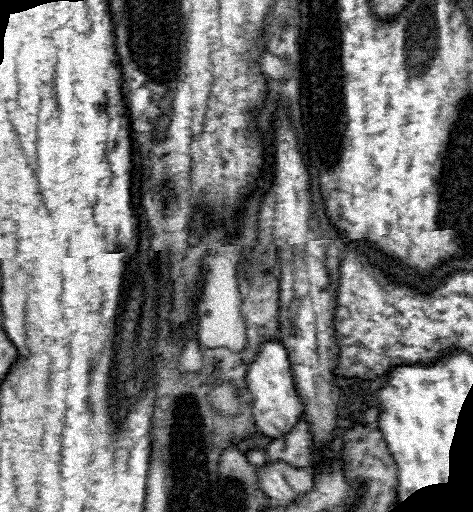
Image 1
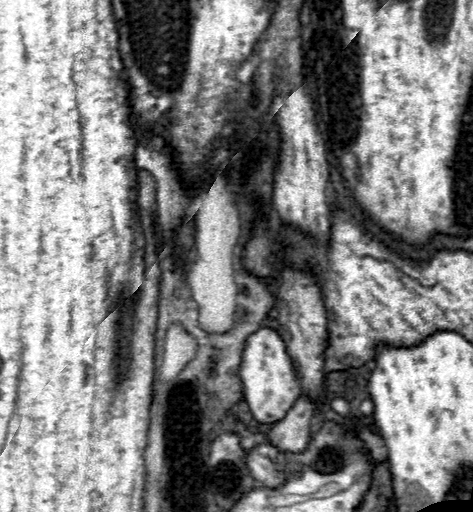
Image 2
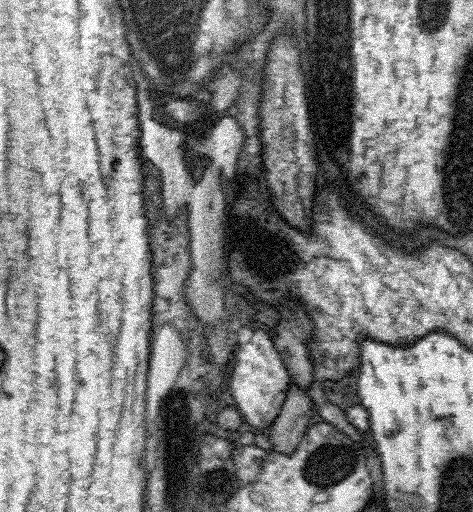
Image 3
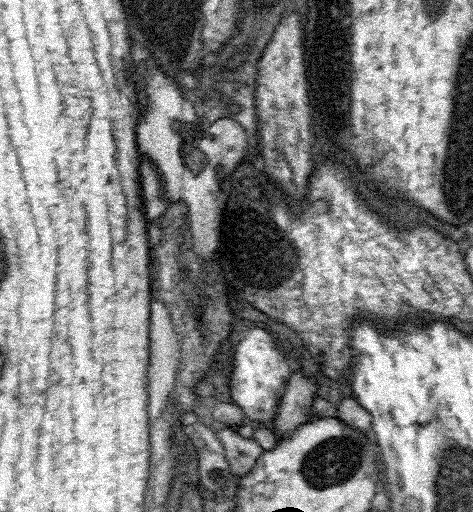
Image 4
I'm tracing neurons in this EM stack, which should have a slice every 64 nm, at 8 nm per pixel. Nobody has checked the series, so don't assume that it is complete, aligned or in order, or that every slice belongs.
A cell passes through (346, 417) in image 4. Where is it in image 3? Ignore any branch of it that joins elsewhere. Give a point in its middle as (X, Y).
(358, 416)

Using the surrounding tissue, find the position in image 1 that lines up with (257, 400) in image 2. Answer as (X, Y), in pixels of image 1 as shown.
(261, 409)

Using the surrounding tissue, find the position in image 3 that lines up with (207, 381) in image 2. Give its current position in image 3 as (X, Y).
(201, 390)

